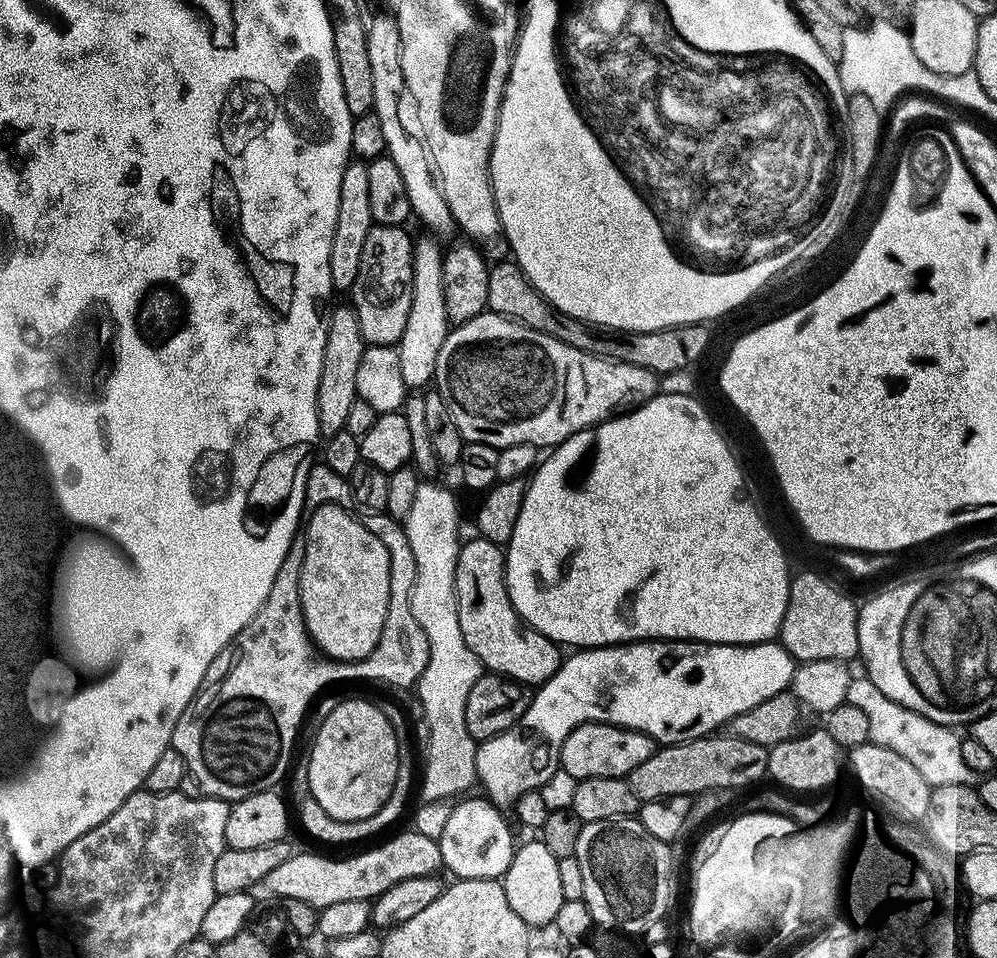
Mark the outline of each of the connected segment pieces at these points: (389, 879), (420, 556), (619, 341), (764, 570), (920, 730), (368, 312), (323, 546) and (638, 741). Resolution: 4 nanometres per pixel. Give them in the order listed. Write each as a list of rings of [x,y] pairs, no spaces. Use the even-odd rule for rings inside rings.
[[[415,830],[400,832],[377,848],[368,848],[357,856],[344,856],[341,860],[335,860],[332,856],[319,856],[316,852],[299,852],[288,856],[282,866],[270,870],[262,888],[263,891],[273,892],[276,898],[296,898],[317,910],[334,906],[334,902],[371,902],[390,890],[390,886],[406,882],[406,878],[436,876],[442,868],[439,843]]]
[[[421,482],[414,497],[414,506],[402,523],[410,538],[410,550],[414,550],[414,563],[418,565],[410,606],[414,610],[414,618],[418,618],[418,626],[422,626],[422,634],[426,634],[426,642],[430,642],[426,670],[422,670],[420,683],[414,688],[414,692],[420,695],[420,708],[424,711],[424,724],[428,727],[428,765],[424,768],[424,781],[418,784],[419,799],[456,798],[464,794],[459,792],[477,783],[478,744],[466,730],[466,698],[470,698],[470,686],[474,686],[482,674],[482,665],[474,650],[466,646],[462,626],[458,626],[454,570],[462,535],[455,494],[440,484]]]
[[[496,262],[488,270],[488,306],[487,311],[497,312],[499,316],[505,316],[508,320],[517,320],[522,326],[530,330],[538,330],[542,334],[550,334],[550,338],[558,338],[558,342],[566,342],[566,346],[574,346],[583,352],[592,352],[595,356],[607,356],[610,360],[626,362],[630,366],[640,366],[651,372],[655,372],[657,377],[665,376],[671,372],[677,372],[683,368],[691,369],[695,360],[700,360],[704,356],[704,351],[708,348],[708,332],[703,323],[680,324],[676,328],[659,328],[653,332],[622,332],[615,334],[601,334],[593,330],[582,320],[575,320],[573,316],[568,316],[564,312],[559,312],[554,305],[544,297],[535,286],[526,278],[524,271],[515,262]]]
[[[658,394],[650,402],[641,404],[639,408],[633,408],[623,414],[617,414],[603,424],[597,424],[594,430],[579,432],[571,436],[569,440],[563,440],[555,445],[547,453],[548,456],[539,461],[538,467],[531,473],[528,480],[526,498],[522,502],[522,514],[518,514],[518,526],[514,526],[514,534],[506,546],[504,558],[504,581],[508,587],[508,597],[512,607],[520,615],[521,620],[529,628],[536,628],[544,636],[549,636],[555,640],[557,645],[573,644],[571,647],[576,650],[586,648],[604,648],[608,644],[630,644],[637,640],[694,640],[701,644],[762,644],[771,641],[779,633],[780,623],[784,620],[786,606],[785,598],[785,575],[784,563],[781,560],[780,551],[777,551],[776,544],[772,541],[772,536],[768,535],[765,528],[761,527],[760,520],[754,515],[752,507],[738,497],[740,491],[740,476],[737,475],[736,464],[732,457],[728,455],[728,450],[721,444],[725,435],[716,429],[714,421],[708,417],[708,412],[696,401],[695,395],[683,396],[682,394]]]
[[[854,678],[850,682],[847,703],[858,706],[858,710],[866,713],[866,718],[870,721],[871,743],[886,746],[894,750],[894,754],[902,754],[902,758],[915,766],[918,774],[926,778],[932,789],[959,784],[975,786],[980,783],[981,773],[966,766],[966,761],[962,758],[961,737],[956,736],[956,728],[930,722],[930,718],[886,698],[886,694],[882,694],[882,690],[878,690],[878,686],[874,686],[874,682],[867,678]]]
[[[373,224],[370,234],[366,234],[366,246],[362,246],[362,263],[358,265],[358,278],[354,278],[350,303],[358,314],[358,326],[368,344],[399,345],[402,334],[406,330],[406,318],[410,318],[412,283],[414,282],[412,265],[414,236],[411,236],[408,230],[404,226]]]
[[[323,504],[311,509],[309,518],[302,528],[302,540],[304,536],[304,556],[298,560],[298,603],[302,606],[304,626],[312,643],[329,660],[364,660],[378,646],[378,638],[382,638],[382,626],[386,626],[386,610],[390,606],[390,554],[386,554],[386,546],[370,530],[366,530],[363,519],[353,514],[341,504]]]
[[[580,724],[569,734],[566,742],[562,742],[558,764],[578,782],[599,776],[627,777],[634,766],[642,766],[642,762],[646,762],[646,758],[650,758],[657,747],[656,741],[646,734],[619,728],[617,724]]]

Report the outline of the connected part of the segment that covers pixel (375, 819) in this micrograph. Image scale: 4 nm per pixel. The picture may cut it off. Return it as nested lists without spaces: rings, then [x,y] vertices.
[[[392,700],[379,701],[380,707],[386,714],[386,718],[390,722],[390,726],[396,735],[398,742],[398,774],[394,782],[394,790],[390,794],[390,798],[386,798],[386,802],[375,812],[370,814],[370,818],[362,818],[361,820],[339,820],[338,818],[330,818],[330,814],[326,814],[326,810],[322,810],[322,806],[318,806],[318,802],[311,794],[305,795],[305,800],[300,804],[300,824],[304,827],[304,832],[308,836],[313,836],[316,840],[321,840],[324,844],[352,844],[355,840],[364,840],[367,836],[376,836],[383,828],[388,828],[400,815],[404,812],[404,807],[408,804],[408,791],[413,791],[414,780],[412,784],[412,736],[408,733],[408,720],[404,717],[404,712]]]

